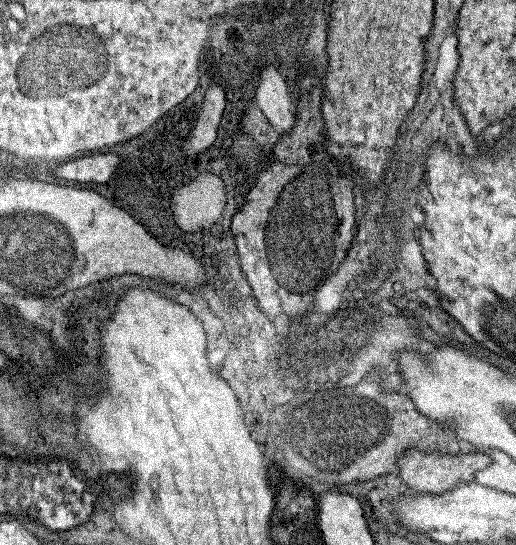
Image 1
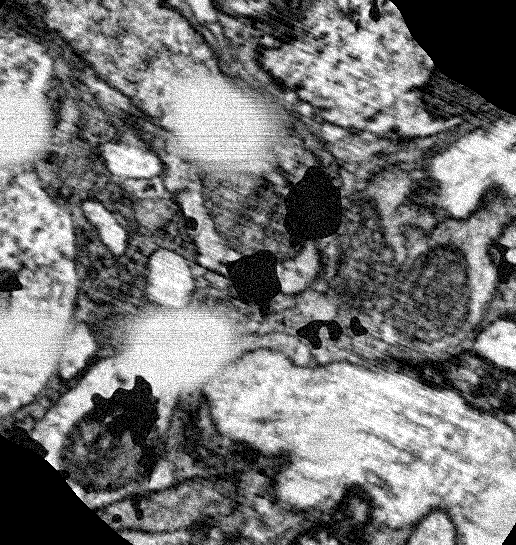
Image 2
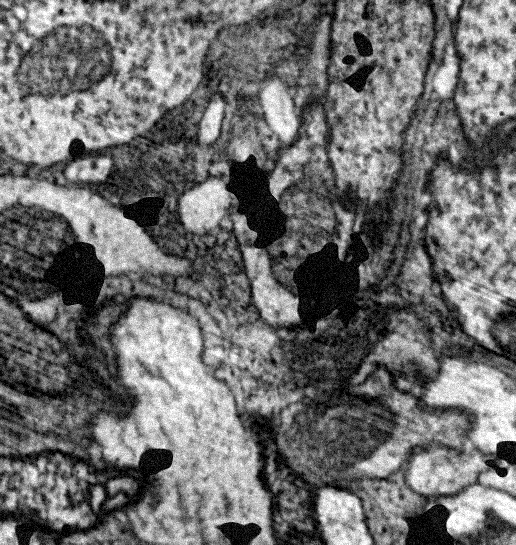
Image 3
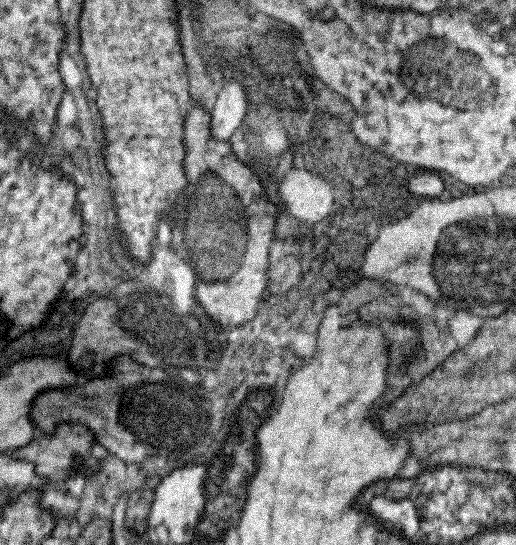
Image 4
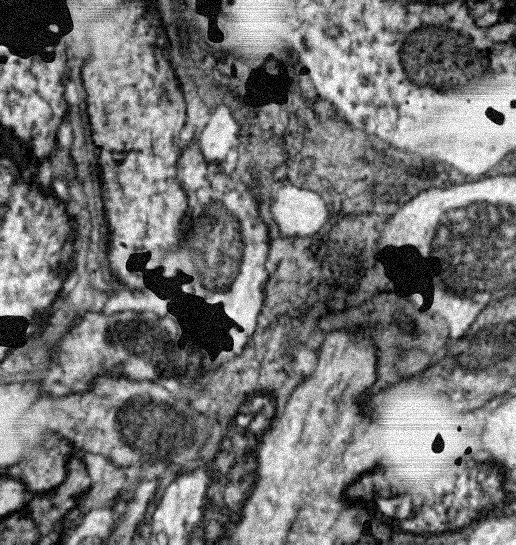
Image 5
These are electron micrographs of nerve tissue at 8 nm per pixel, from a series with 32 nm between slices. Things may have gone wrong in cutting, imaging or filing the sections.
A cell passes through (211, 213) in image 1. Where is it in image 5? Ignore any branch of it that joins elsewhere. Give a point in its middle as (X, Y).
(299, 213)

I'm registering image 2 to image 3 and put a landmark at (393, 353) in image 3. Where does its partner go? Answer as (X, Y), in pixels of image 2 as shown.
(401, 208)

